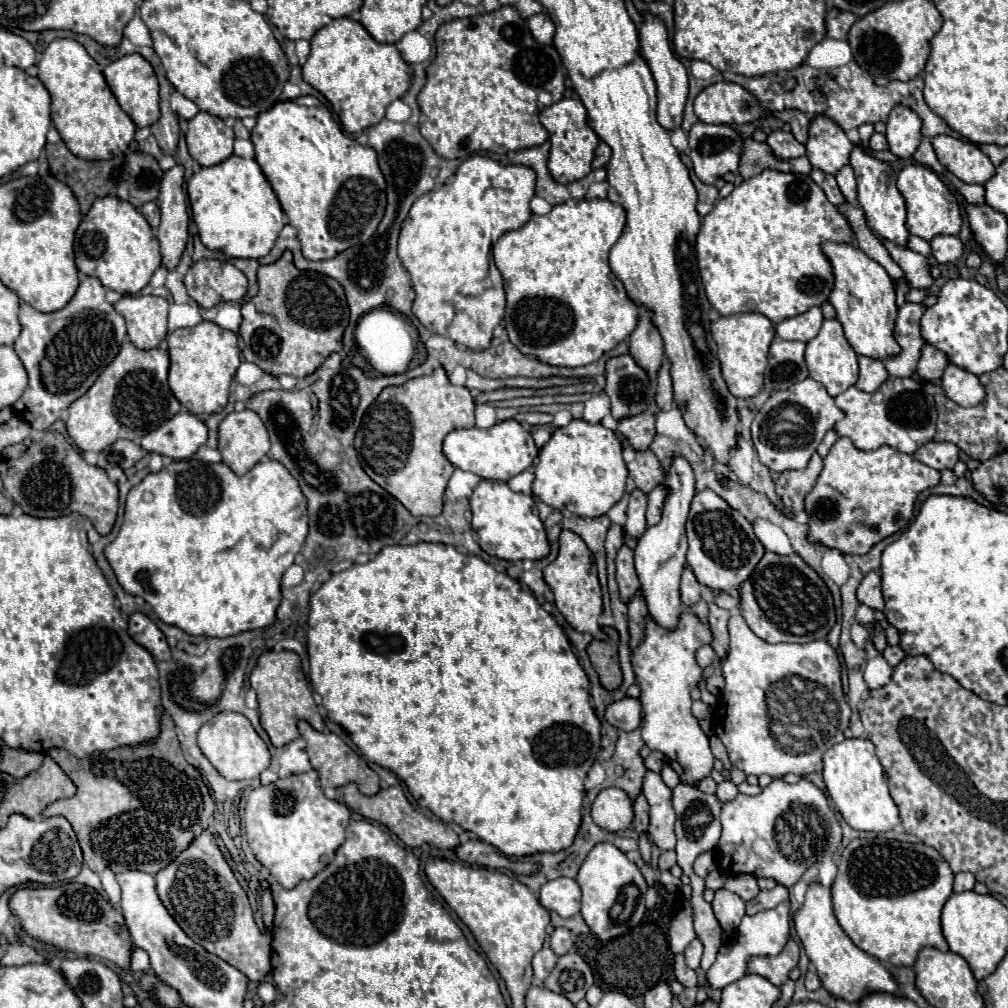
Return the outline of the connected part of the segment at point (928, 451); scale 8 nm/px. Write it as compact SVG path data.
M930 441L926 445L922 445L914 457L918 461L922 461L924 465L944 471L944 469L954 469L954 465L958 463L958 447L952 443L936 443Z

